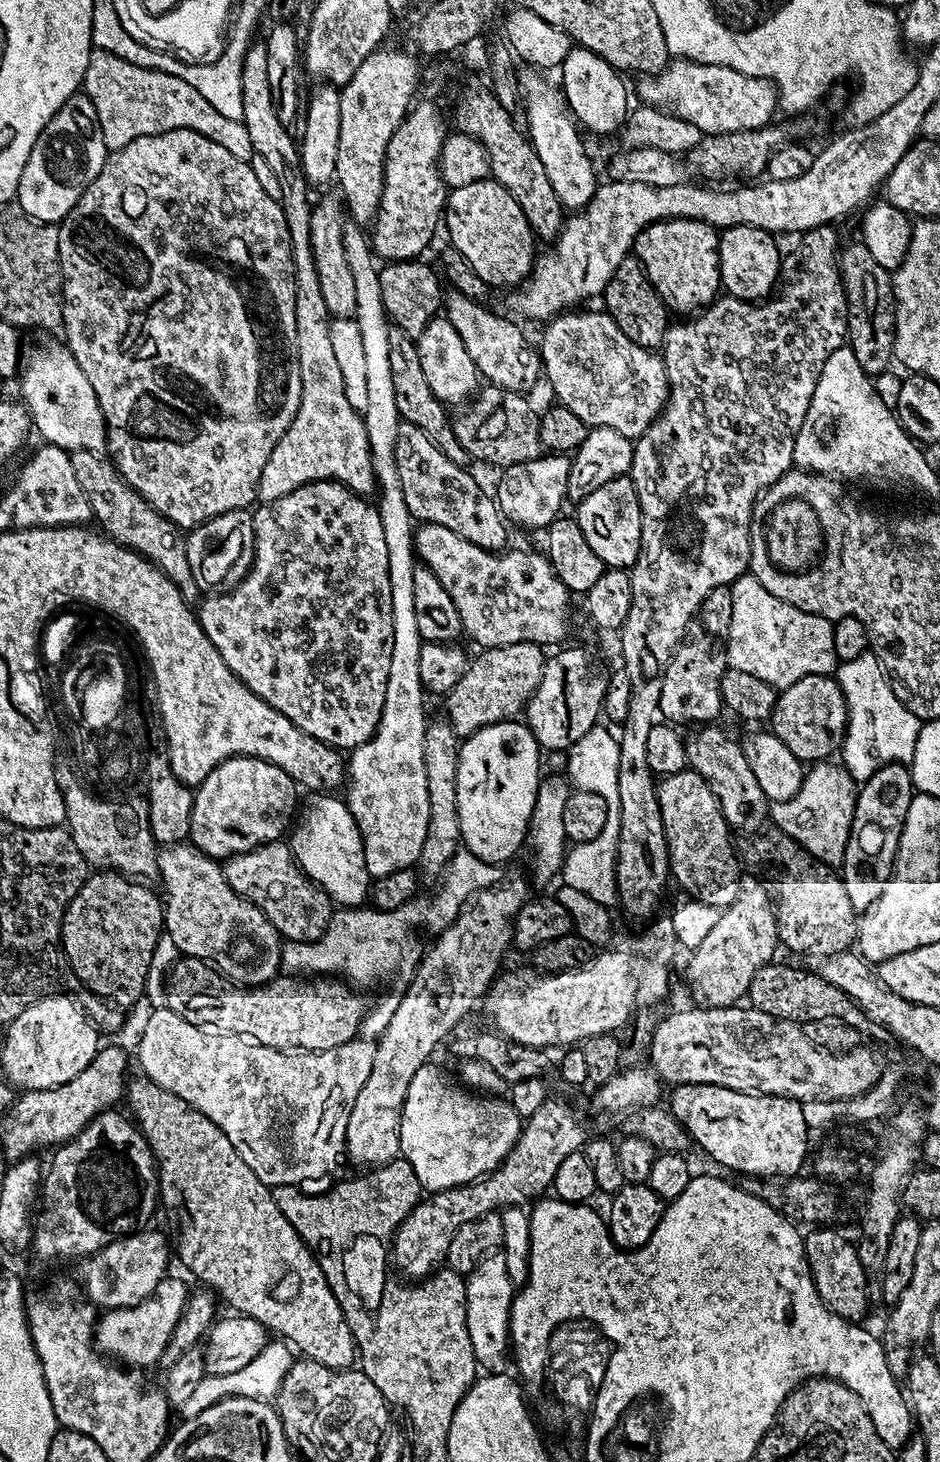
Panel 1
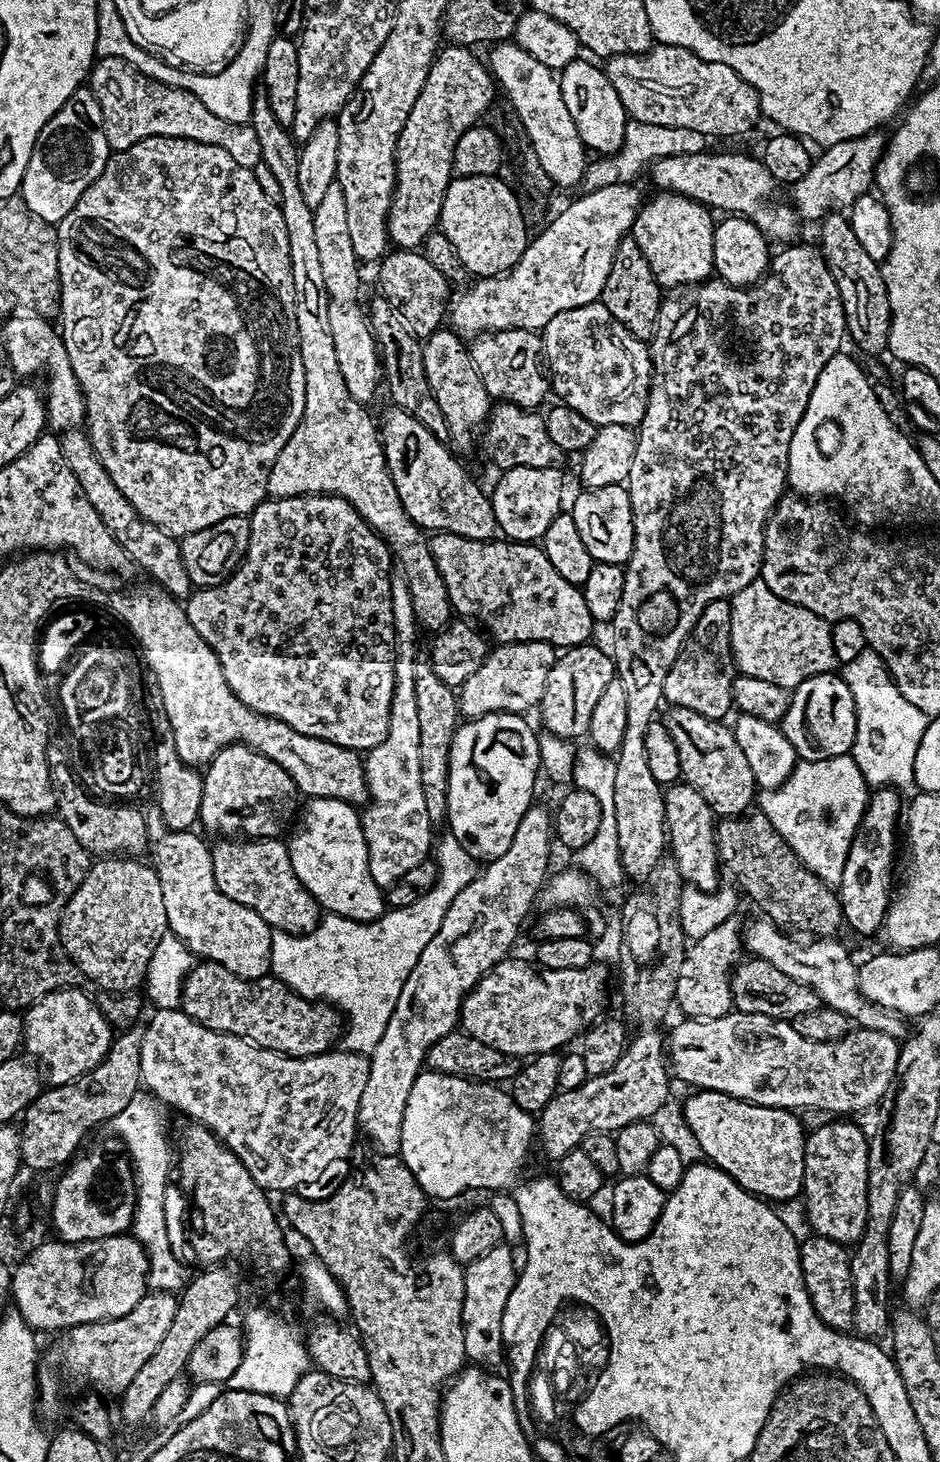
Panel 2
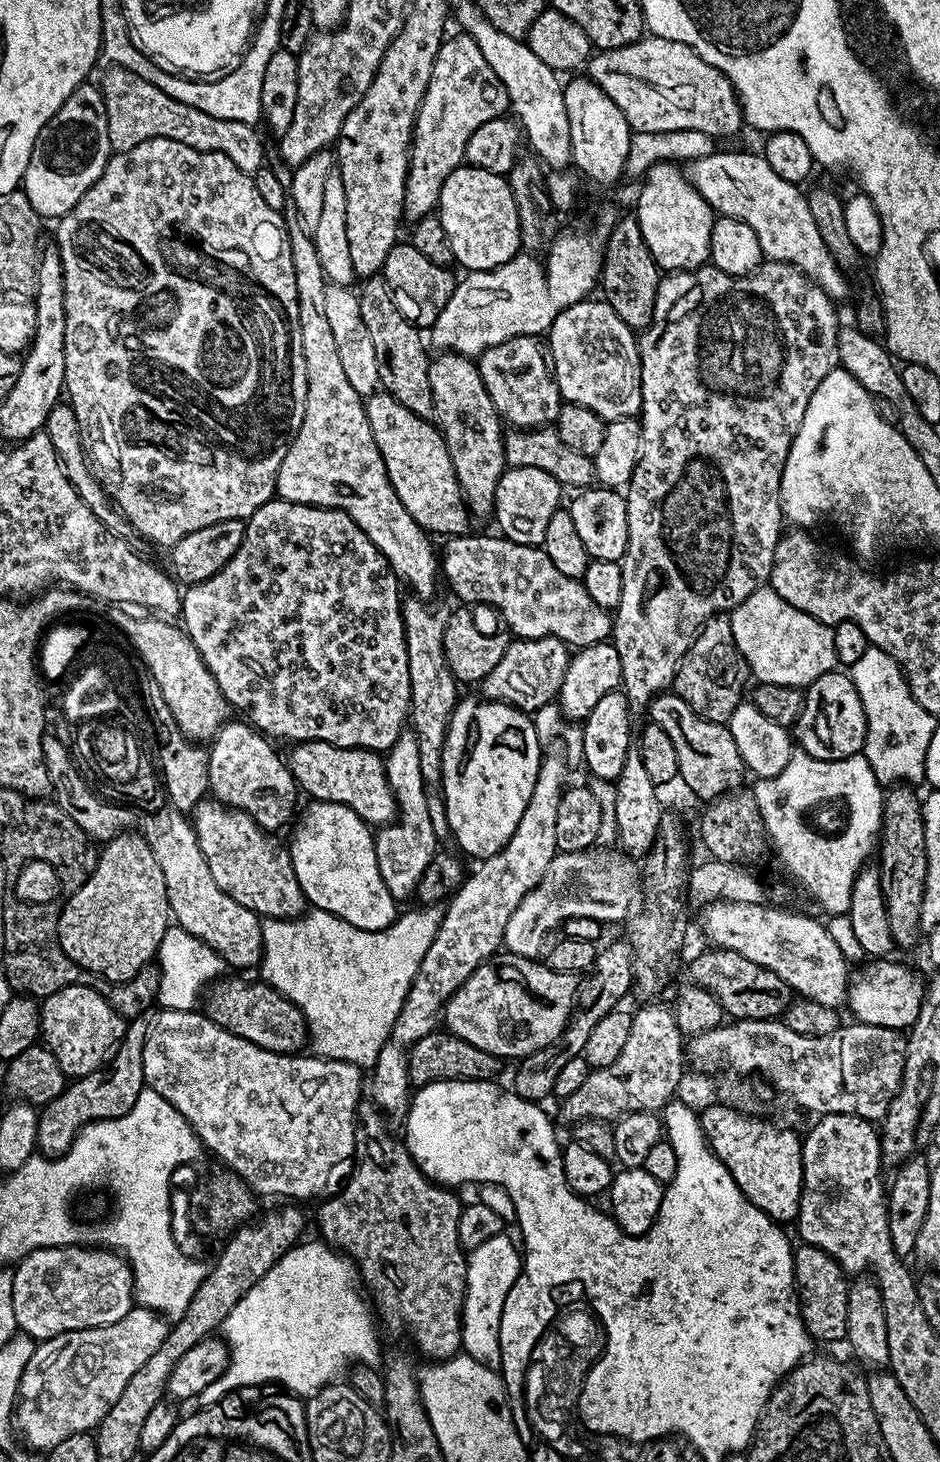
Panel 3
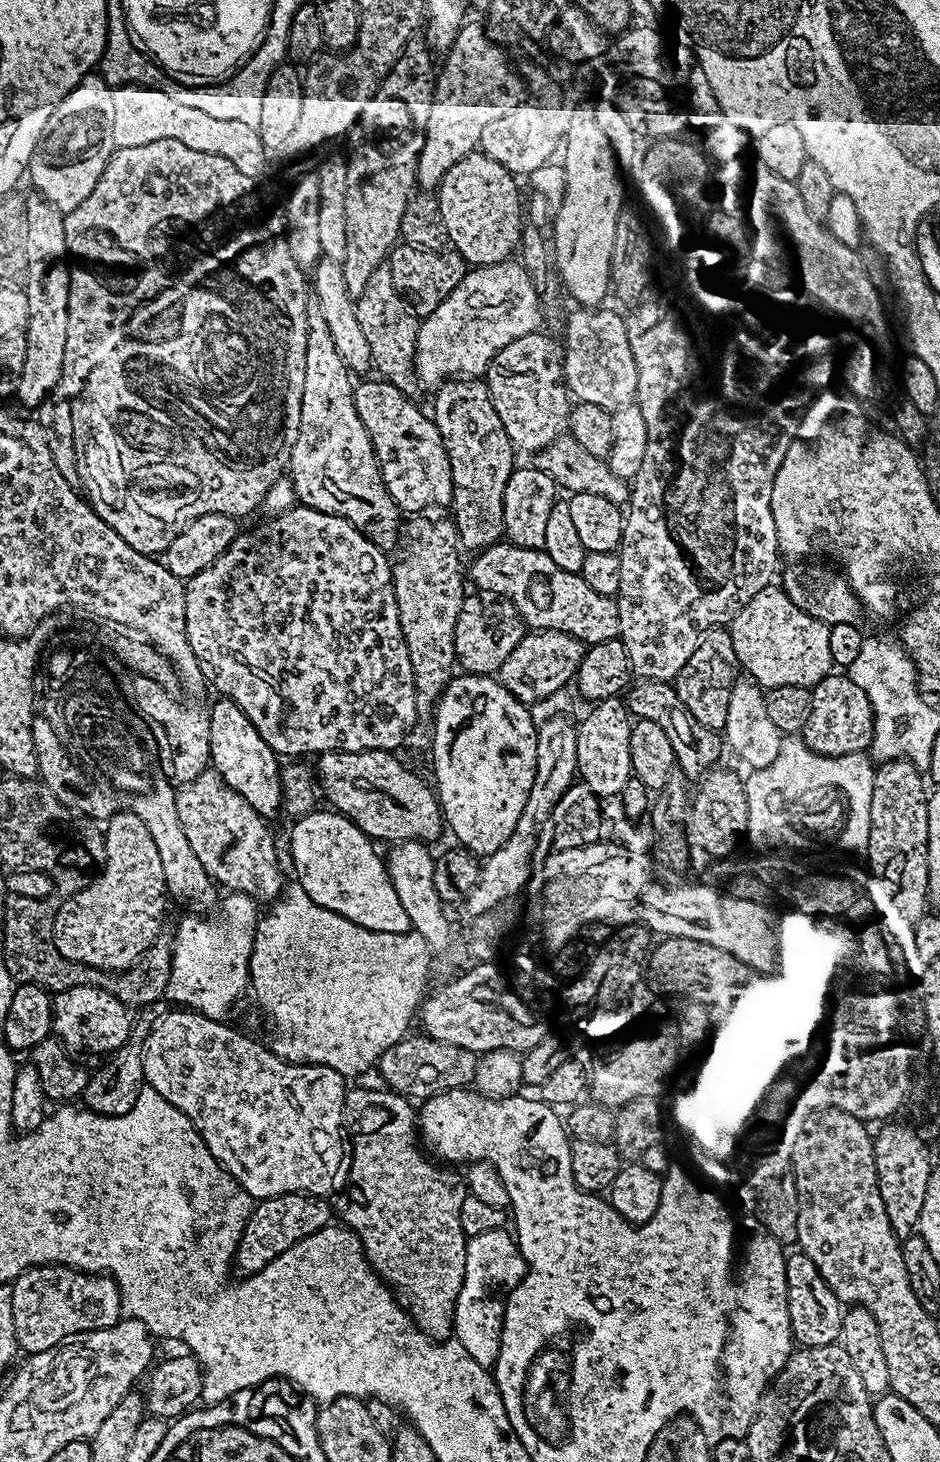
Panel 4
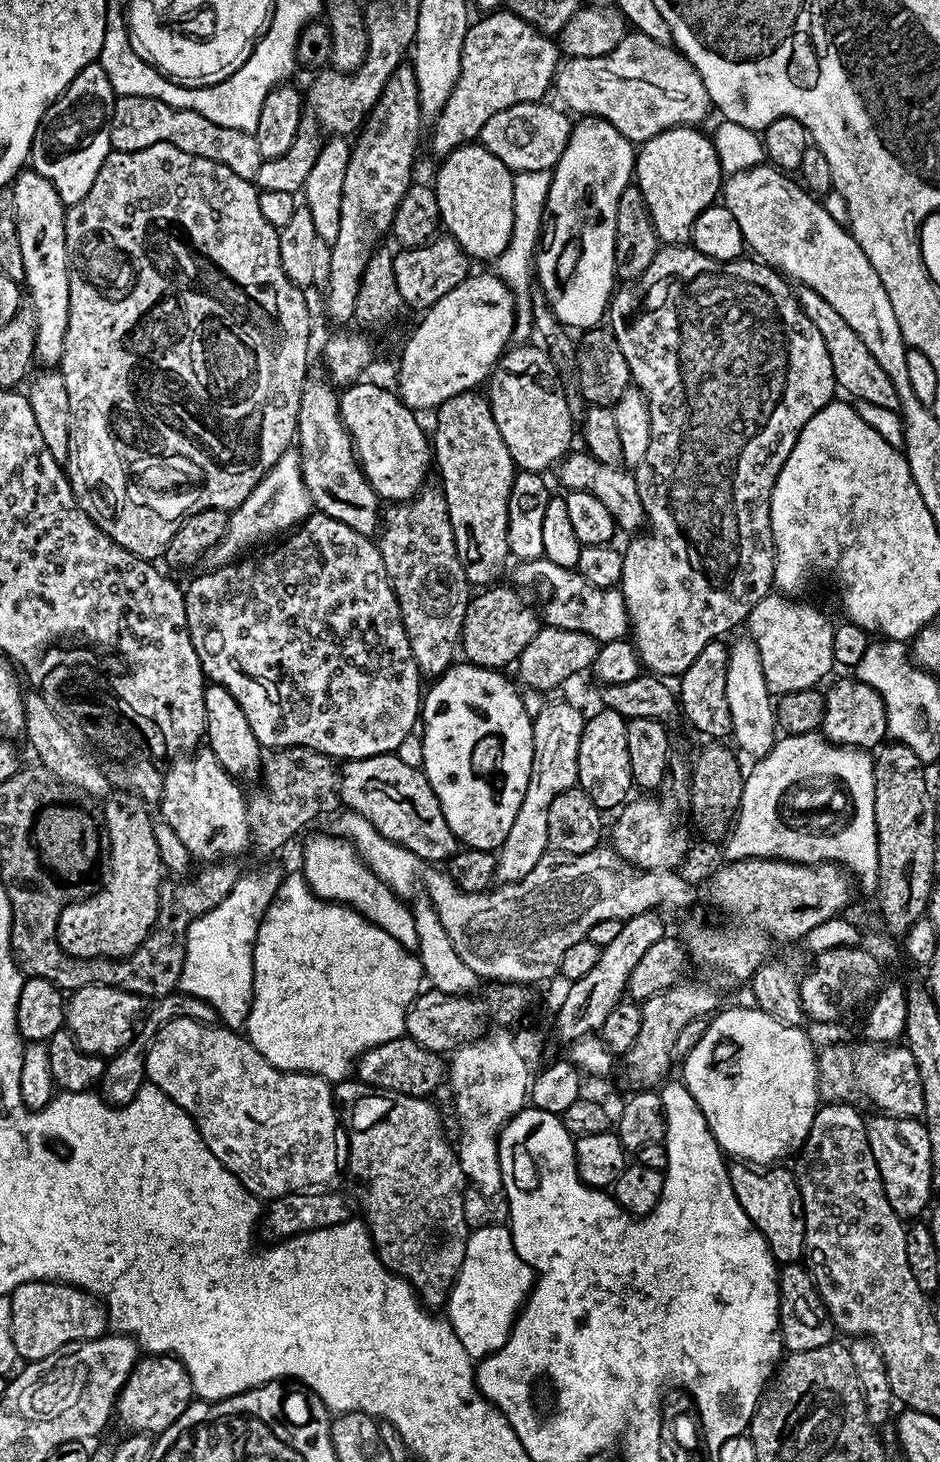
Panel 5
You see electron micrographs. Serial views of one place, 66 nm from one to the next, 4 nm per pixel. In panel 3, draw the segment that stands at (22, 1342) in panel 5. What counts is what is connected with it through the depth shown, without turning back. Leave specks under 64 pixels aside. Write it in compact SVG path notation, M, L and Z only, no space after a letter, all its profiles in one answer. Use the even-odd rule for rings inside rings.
M99 1246L39 1248L18 1261L12 1277L16 1327L23 1335L32 1337L36 1342L49 1340L58 1334L66 1334L74 1330L110 1326L110 1322L118 1322L118 1318L126 1318L128 1311L134 1307L132 1270L128 1261L120 1253Z

